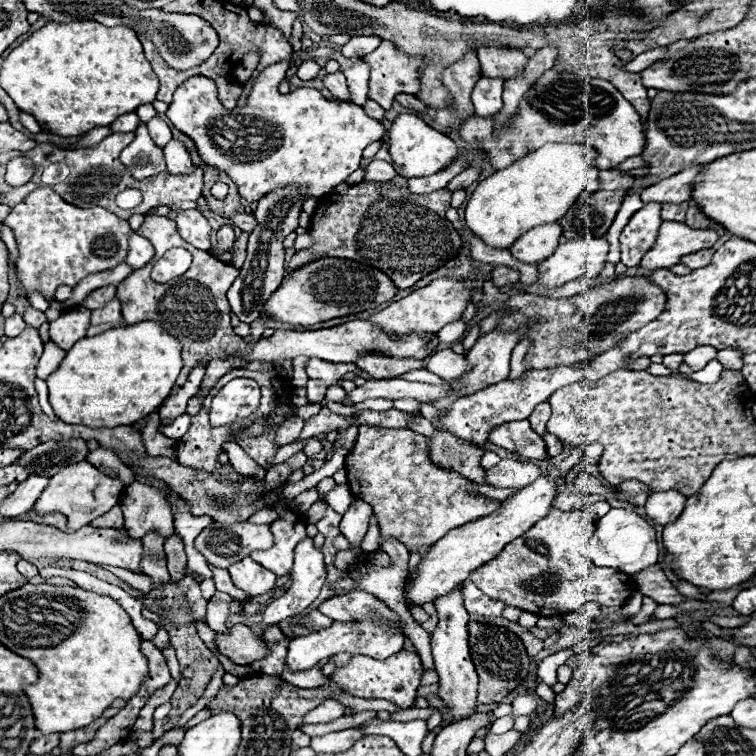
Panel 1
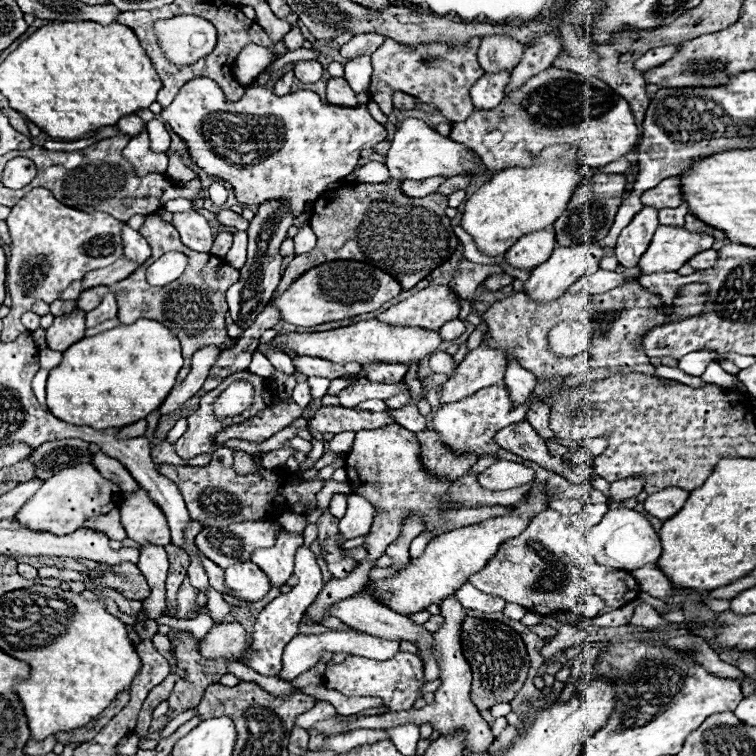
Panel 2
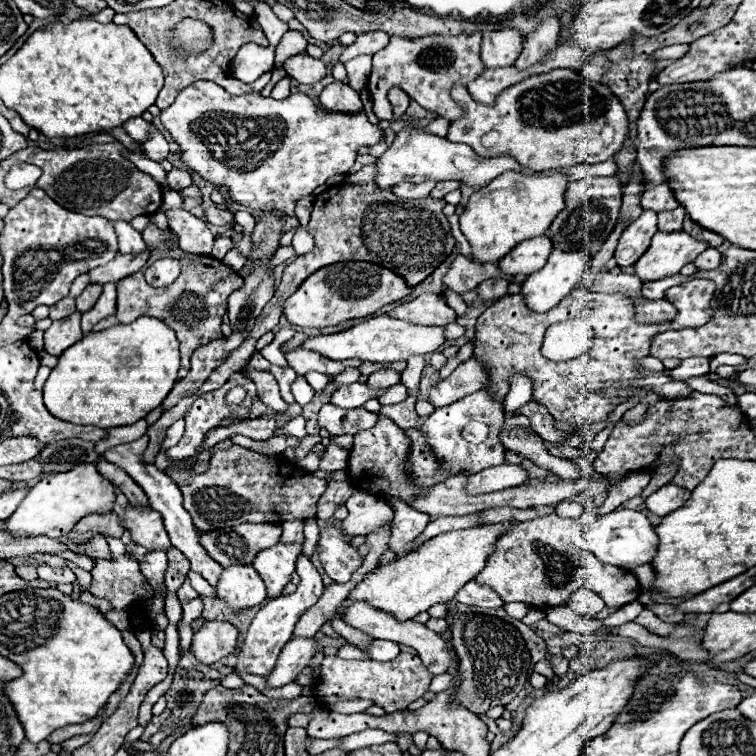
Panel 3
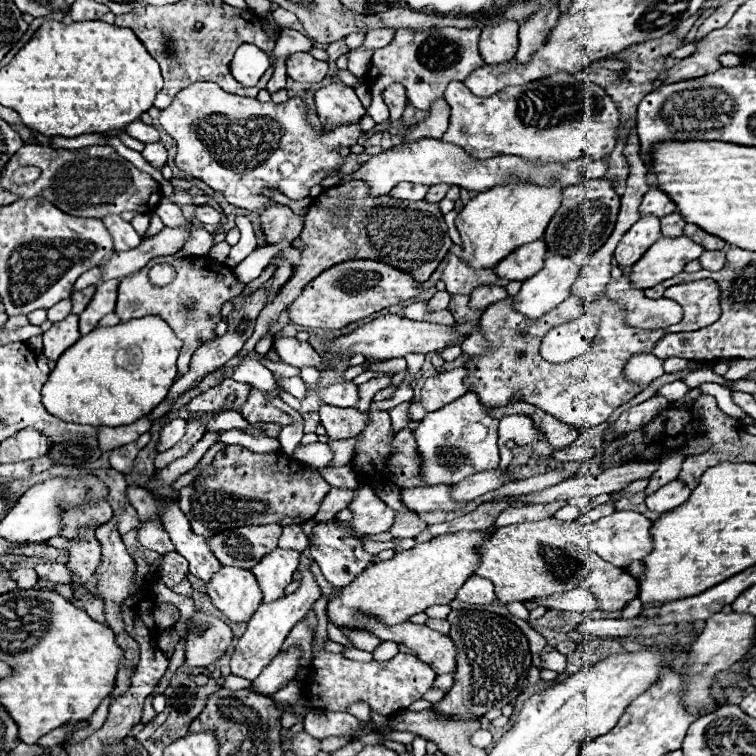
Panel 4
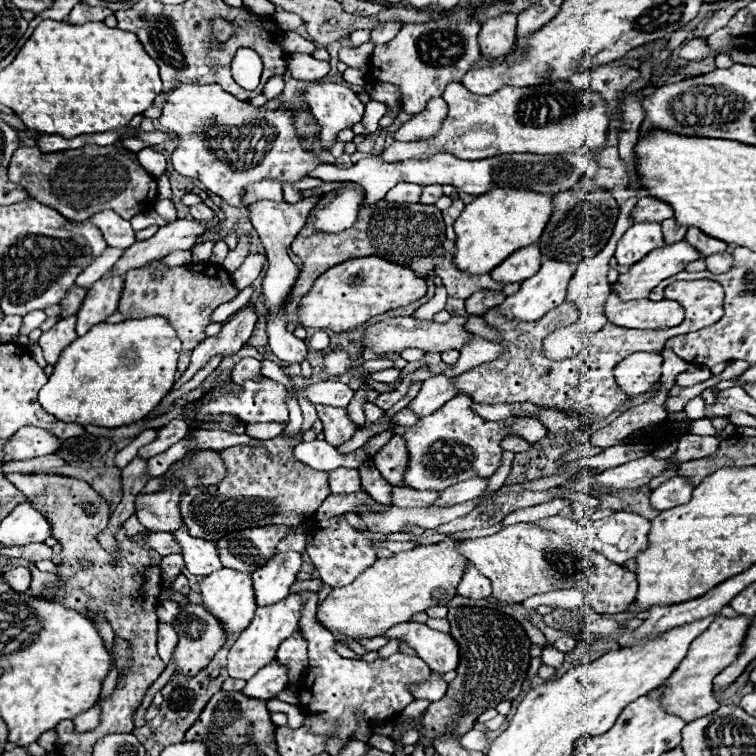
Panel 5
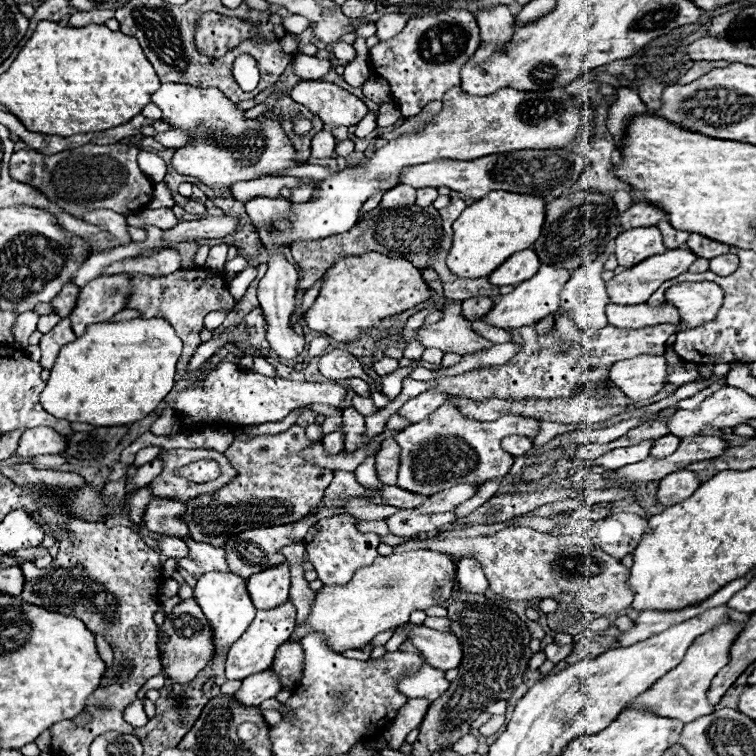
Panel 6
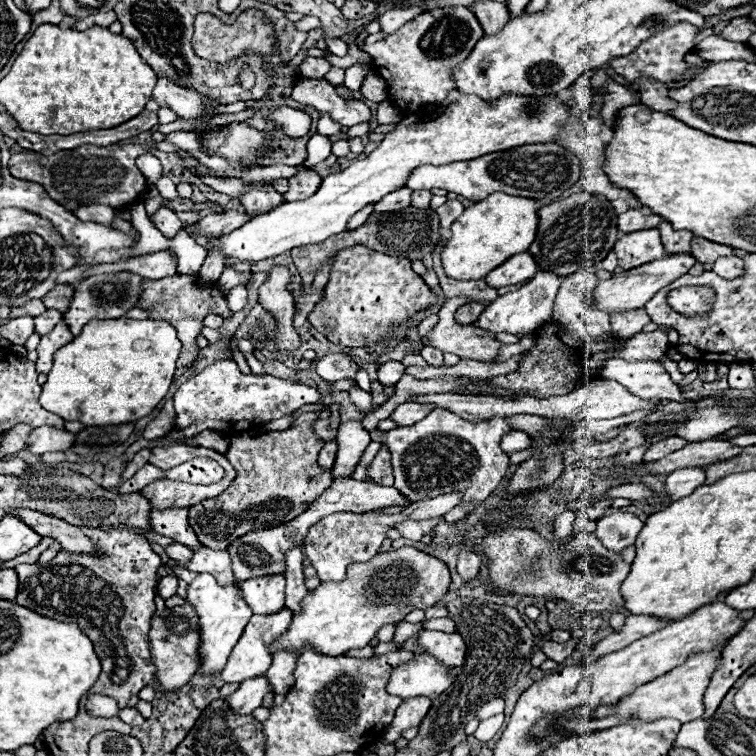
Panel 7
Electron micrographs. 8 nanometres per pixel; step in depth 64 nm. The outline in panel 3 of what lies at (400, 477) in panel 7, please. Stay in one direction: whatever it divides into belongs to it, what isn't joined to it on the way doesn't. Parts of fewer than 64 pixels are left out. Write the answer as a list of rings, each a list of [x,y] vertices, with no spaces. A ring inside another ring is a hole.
[[[478,390],[450,406],[436,408],[420,426],[428,444],[450,472],[474,474],[504,462],[504,446],[498,438],[505,421],[504,404],[494,401],[488,390]]]

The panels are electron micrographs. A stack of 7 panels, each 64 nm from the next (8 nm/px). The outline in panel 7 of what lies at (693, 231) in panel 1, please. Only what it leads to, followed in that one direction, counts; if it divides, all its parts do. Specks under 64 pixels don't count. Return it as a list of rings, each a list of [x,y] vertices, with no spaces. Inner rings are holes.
[[[668,254],[660,260],[652,260],[646,262],[638,268],[632,270],[624,270],[616,276],[612,276],[610,280],[602,280],[596,288],[596,306],[604,312],[626,312],[626,310],[638,310],[644,308],[644,304],[666,284],[670,284],[672,280],[676,280],[678,276],[686,274],[692,266],[694,266],[694,256],[690,254]]]

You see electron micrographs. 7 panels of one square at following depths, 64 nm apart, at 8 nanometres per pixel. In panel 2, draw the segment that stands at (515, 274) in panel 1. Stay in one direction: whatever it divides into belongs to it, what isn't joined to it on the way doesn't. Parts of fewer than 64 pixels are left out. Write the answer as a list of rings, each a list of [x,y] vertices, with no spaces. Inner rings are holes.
[[[500,272],[500,274],[488,276],[488,278],[486,278],[486,282],[484,282],[484,286],[486,286],[486,290],[488,290],[488,292],[496,292],[496,290],[502,290],[504,286],[508,286],[508,284],[512,284],[512,282],[514,282],[514,278],[512,278],[510,274]]]

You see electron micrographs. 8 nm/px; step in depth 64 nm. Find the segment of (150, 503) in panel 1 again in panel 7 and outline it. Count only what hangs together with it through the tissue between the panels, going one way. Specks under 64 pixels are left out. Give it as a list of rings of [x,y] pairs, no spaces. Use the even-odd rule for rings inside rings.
[[[172,542],[172,544],[166,548],[166,554],[168,554],[172,560],[178,560],[178,562],[182,562],[182,564],[190,562],[190,558],[192,558],[192,550],[186,548],[184,544],[178,544],[178,542]]]

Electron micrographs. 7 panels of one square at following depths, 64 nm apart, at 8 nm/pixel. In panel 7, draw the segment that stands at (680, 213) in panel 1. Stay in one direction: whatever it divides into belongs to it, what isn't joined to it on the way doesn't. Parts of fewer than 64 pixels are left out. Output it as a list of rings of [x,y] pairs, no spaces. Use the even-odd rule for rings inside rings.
[[[660,222],[658,230],[662,234],[662,244],[666,248],[666,254],[678,254],[678,252],[690,252],[690,242],[694,238],[688,230],[674,230],[670,222]]]

